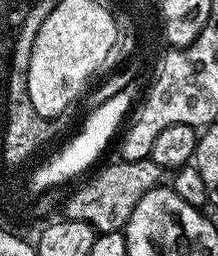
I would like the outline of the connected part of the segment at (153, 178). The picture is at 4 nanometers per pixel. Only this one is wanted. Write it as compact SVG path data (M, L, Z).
M116 159L113 165L100 169L85 185L80 185L64 201L63 216L69 221L81 221L101 233L119 233L127 225L138 199L146 191L161 184L162 170L153 161L126 161Z

